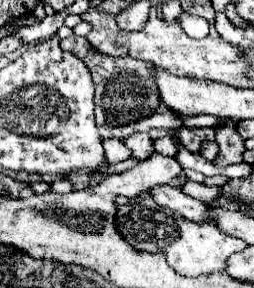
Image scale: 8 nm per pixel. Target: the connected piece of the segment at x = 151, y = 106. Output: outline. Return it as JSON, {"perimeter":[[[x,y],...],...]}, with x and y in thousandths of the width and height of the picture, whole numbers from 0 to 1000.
{"perimeter":[[[295,122],[248,135],[240,163],[327,205],[366,260],[382,302],[374,316],[382,420],[398,413],[437,427],[453,420],[461,434],[508,434],[547,420],[547,406],[579,406],[634,372],[642,351],[626,351],[626,309],[610,309],[610,281],[594,281],[594,219],[555,219],[539,205],[453,205],[437,191],[374,177],[335,128]]]}

